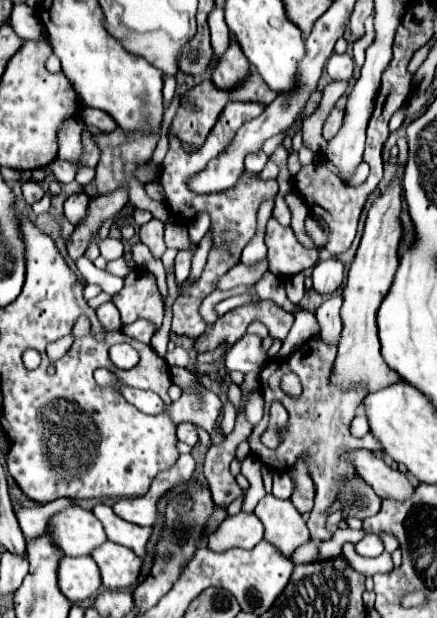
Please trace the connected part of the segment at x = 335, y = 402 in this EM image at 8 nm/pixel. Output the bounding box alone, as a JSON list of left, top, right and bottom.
[249,338,381,540]

